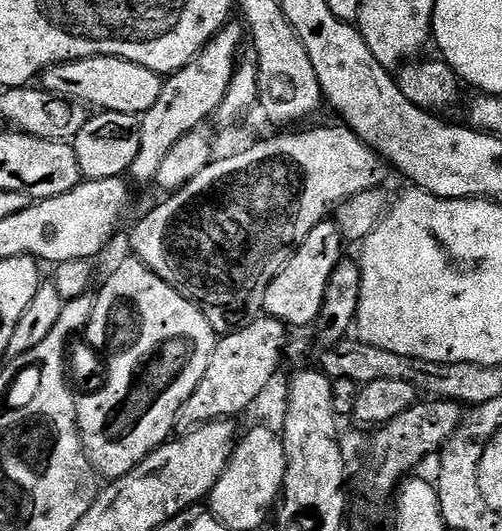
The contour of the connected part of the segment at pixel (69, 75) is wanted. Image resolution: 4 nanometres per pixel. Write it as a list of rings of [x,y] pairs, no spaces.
[[[85,57],[79,61],[64,61],[60,65],[51,65],[40,77],[41,88],[47,89],[58,97],[65,97],[67,101],[81,103],[94,111],[107,113],[132,113],[141,115],[160,99],[160,91],[164,84],[163,74],[152,71],[140,63],[132,63],[123,57]]]

